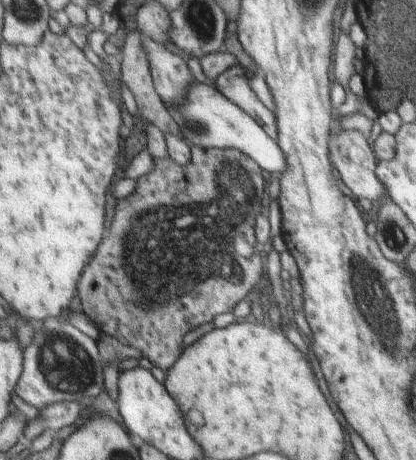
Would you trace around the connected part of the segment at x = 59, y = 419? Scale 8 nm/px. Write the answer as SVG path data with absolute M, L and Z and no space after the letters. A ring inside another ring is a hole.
M90 400L83 402L66 403L66 401L52 402L46 407L38 408L38 417L27 420L27 425L23 429L24 443L34 443L35 439L44 430L54 431L63 426L73 424L80 411L84 407L90 407Z

